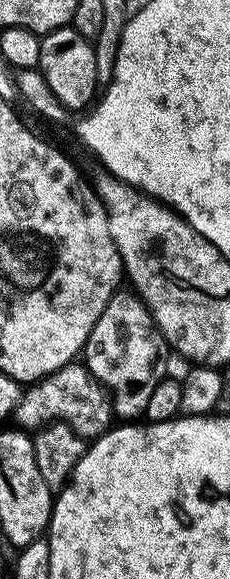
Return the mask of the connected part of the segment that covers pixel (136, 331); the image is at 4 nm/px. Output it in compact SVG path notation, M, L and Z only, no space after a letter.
M128 292L114 293L101 318L91 327L91 335L83 350L83 363L89 374L108 392L118 418L141 419L159 380L157 360L161 352L166 352L167 346L144 301L136 292Z

